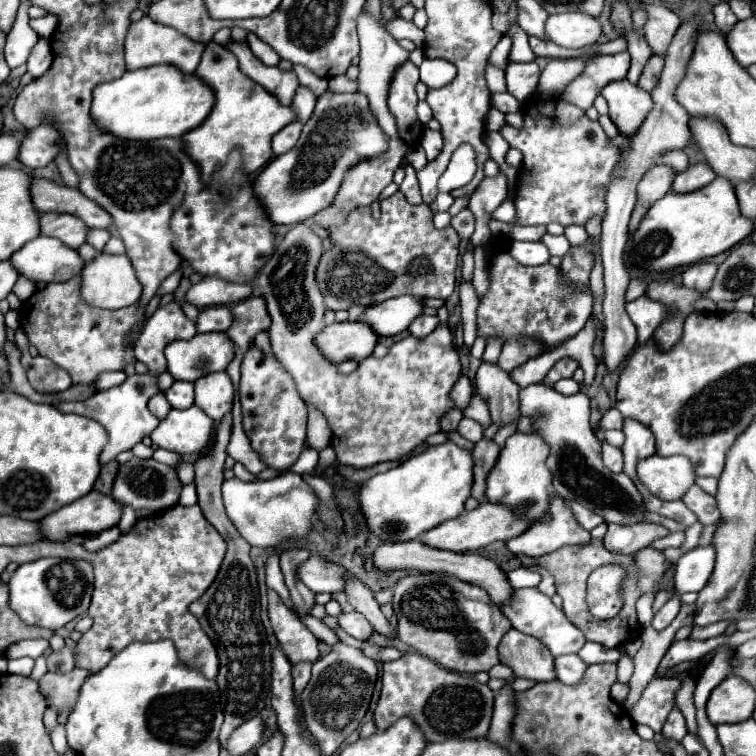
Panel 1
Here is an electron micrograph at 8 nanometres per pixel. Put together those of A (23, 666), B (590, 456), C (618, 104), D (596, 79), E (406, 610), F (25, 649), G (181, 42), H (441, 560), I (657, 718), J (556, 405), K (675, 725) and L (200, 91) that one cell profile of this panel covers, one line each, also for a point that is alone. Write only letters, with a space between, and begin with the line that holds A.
A
B J
C
D
E
F
G
H
I
K
L

